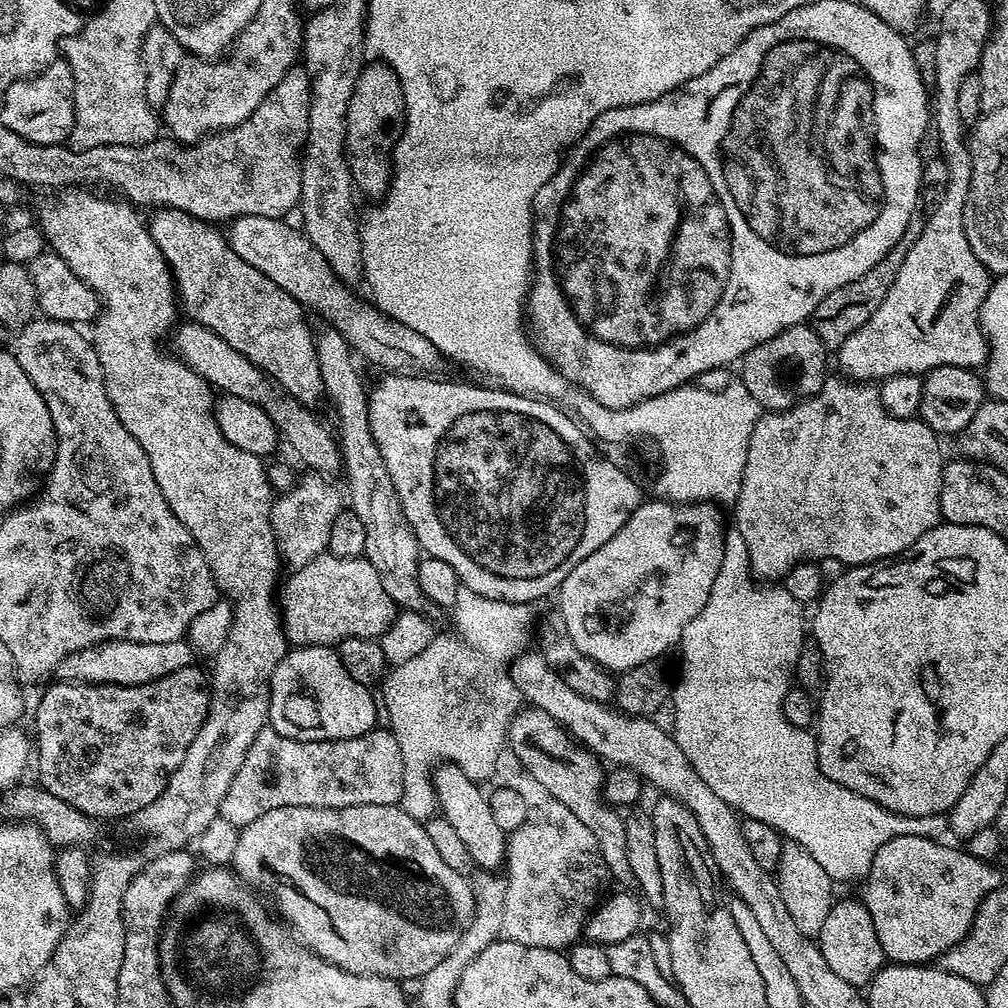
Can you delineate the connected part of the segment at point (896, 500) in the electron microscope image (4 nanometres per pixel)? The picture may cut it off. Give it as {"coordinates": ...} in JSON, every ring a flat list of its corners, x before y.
{"coordinates":[[829,378,824,381,822,390,816,396,807,397,786,412,765,411,750,434,750,446,746,450,746,466,742,474,742,486,734,501,736,524,734,531,742,534,746,542,746,554,750,558,752,574,760,582,776,582,796,564,819,562,826,558,838,558,845,566,887,562,900,555,922,538,931,528,941,523,940,491,946,456,940,453,941,437,919,418,903,420,894,418,882,406,880,389,868,382,857,382,851,378]]}

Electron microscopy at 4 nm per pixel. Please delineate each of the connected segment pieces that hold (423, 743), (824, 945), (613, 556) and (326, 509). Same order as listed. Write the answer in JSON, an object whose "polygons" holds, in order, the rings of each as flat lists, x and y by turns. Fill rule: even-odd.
{"polygons":[[[461,586,458,590,458,602,450,609,450,616,456,623,457,634,464,640,459,640,456,636,436,634,422,654,415,655,408,662,395,665,384,677,382,708,384,712,388,711,387,727,402,750,404,767,402,798,399,805,414,819,425,821,433,817,437,811,432,774,436,765,441,762,456,764,462,770,462,774,466,774,476,783,490,784,488,786,493,789,502,787,515,790,524,798,528,808,553,799,546,786,525,770,521,760,509,746,508,728,512,725,513,716,522,707,515,683,488,684,492,680,492,672,502,671,507,664,509,667,516,657,523,655,531,645,528,643,532,640,532,623,536,620,534,609,532,604,507,604,504,600,491,600]],[[837,899,830,914,826,914,826,922,822,922,818,943,822,958,826,958,826,966,830,966,830,970,834,970,838,978,850,982,856,989,860,990,871,984,881,968,885,967,886,957,882,942,878,942,874,918,870,918,870,910,866,910,863,899]],[[663,498,655,499,645,499,640,503,634,510,634,514,630,514,630,518,624,523,622,530,618,530,618,534,614,534,614,538,610,538,610,542,606,542,598,550,594,550,594,554,590,554,582,562,578,562,578,566,574,566,574,570,570,570,570,574,560,583,558,589,560,616,564,619,565,630,568,631,568,634,566,633,567,639,582,655,589,656,594,663,612,674,629,672,632,668,659,661,658,658,663,652,668,652,671,648,673,651,684,636,686,626,690,626,690,622,700,613,702,606,706,606,706,602,710,598,710,590,715,588,718,570,722,566,724,537,726,535,724,516,720,513,723,511,712,502,674,504]],[[308,472,304,477,297,479,294,487,288,491,283,491,274,501,271,508,271,528,275,535,276,545,280,551,285,565,289,569,295,570,313,561,314,558,327,551,329,546,330,534,333,533,334,519,343,511,344,500,340,491,321,473]]]}

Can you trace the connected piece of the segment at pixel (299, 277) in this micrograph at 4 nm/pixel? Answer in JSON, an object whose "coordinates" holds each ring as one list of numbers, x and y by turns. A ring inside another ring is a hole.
{"coordinates":[[240,216,227,225,228,244,242,258,242,262,250,262,254,270,266,274,270,282,282,286,286,294,290,294,304,305,309,313,317,312,331,327,346,338,353,353,361,361,369,360,380,368,388,368,389,373,400,374,440,374,446,365,444,353,438,350,430,338,422,338,418,330,410,330,410,326,402,326,394,318,380,311,375,303,367,299,359,300,353,289,334,274,330,262,318,254,318,250,304,235,299,227,291,228,287,219,262,218,261,216]]}

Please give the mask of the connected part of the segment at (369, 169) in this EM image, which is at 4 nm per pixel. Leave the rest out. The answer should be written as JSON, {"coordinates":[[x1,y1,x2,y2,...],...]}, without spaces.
{"coordinates":[[383,62,365,63,354,86,348,107,348,125,344,151,352,171,352,183,372,198,383,197,392,183,392,152,404,132,406,113,400,79,394,69]]}

